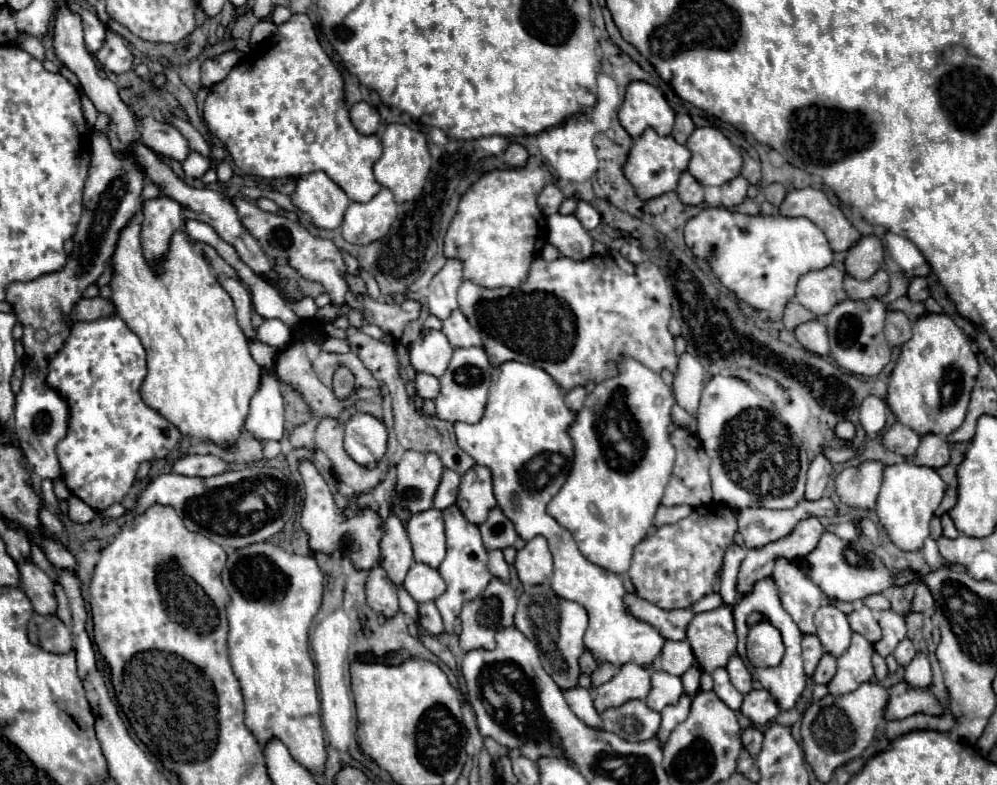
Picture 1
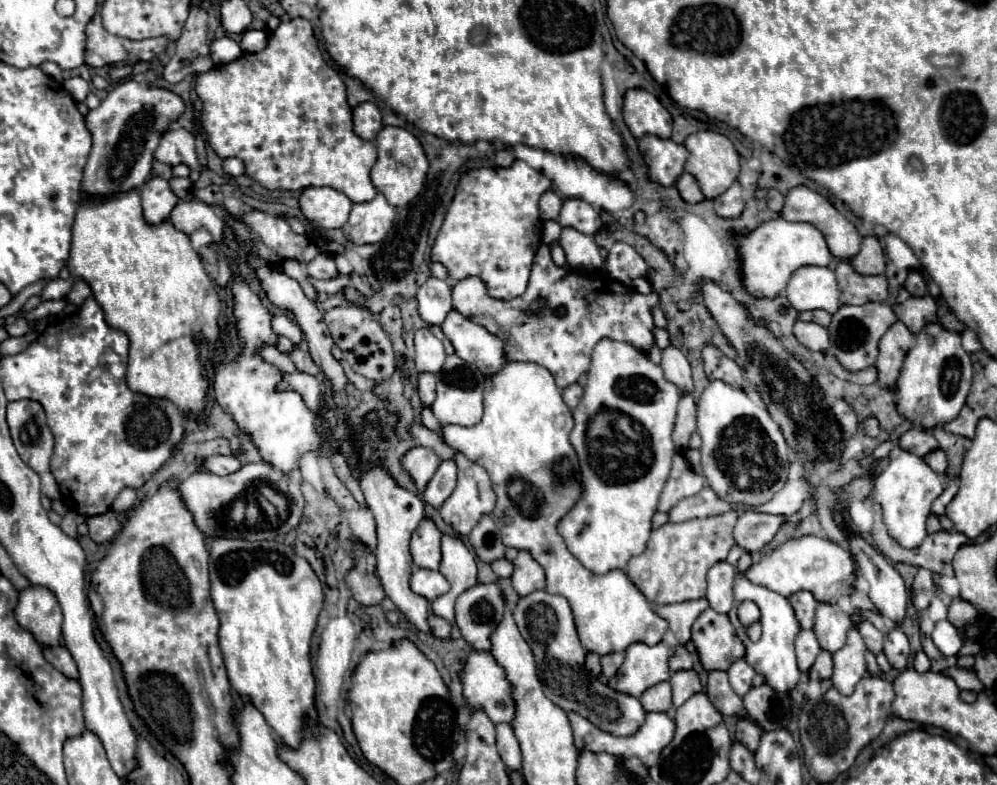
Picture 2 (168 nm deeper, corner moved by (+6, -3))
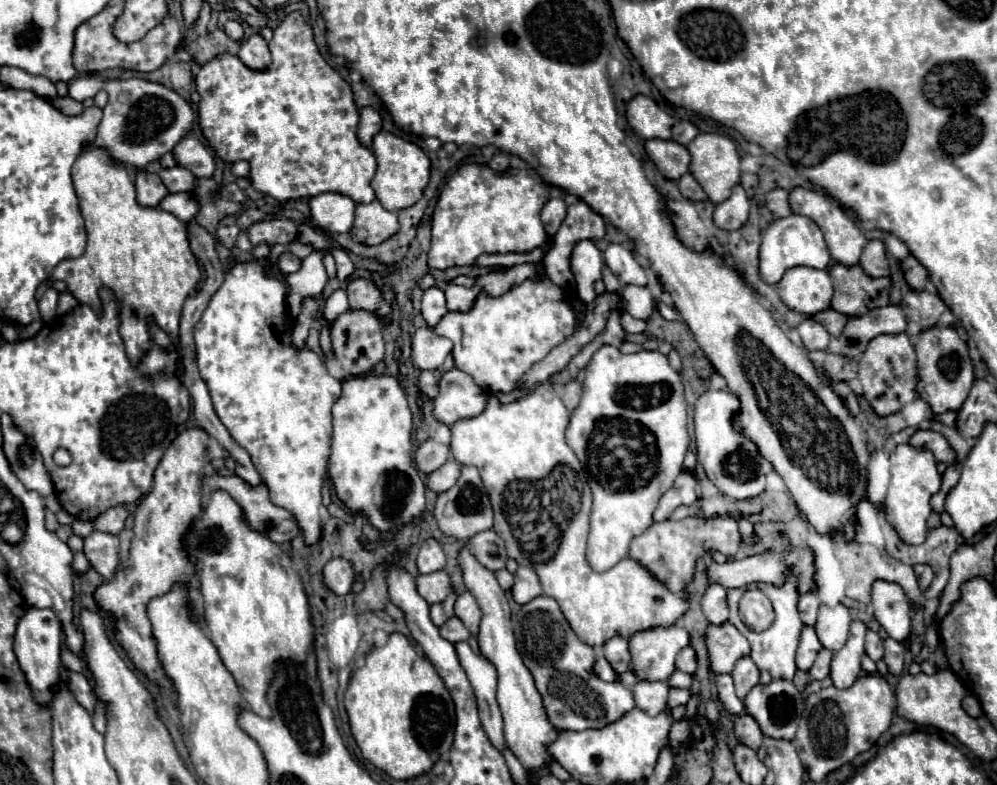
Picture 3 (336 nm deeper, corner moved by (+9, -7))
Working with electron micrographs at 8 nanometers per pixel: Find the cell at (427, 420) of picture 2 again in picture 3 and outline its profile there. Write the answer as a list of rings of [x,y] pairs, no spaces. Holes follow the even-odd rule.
[[[464,465],[462,475],[456,481],[456,485],[452,489],[448,489],[446,493],[438,495],[438,501],[434,507],[434,517],[436,517],[440,531],[448,537],[458,539],[458,541],[466,541],[472,535],[492,527],[492,505],[484,491],[484,485],[482,485],[482,479],[480,479],[480,473],[476,467]]]

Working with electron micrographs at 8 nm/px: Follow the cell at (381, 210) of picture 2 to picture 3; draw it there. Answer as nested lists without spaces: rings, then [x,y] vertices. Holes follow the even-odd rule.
[[[374,199],[368,205],[356,205],[354,227],[350,229],[350,235],[356,243],[380,245],[396,231],[398,231],[396,213],[384,209],[378,199]]]

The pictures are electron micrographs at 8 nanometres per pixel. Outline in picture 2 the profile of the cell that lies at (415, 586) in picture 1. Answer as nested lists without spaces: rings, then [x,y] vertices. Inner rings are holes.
[[[415,569],[415,573],[411,575],[411,589],[423,597],[427,597],[429,601],[445,595],[449,591],[449,581],[439,573],[439,571],[431,571],[431,569]]]

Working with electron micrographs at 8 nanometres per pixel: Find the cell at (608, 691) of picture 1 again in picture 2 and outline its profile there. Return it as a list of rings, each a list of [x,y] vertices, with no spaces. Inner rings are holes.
[[[659,641],[657,645],[633,643],[625,649],[625,661],[619,667],[619,673],[611,679],[611,687],[621,693],[631,693],[641,697],[641,693],[661,681],[667,681],[669,675],[669,657],[673,647]]]

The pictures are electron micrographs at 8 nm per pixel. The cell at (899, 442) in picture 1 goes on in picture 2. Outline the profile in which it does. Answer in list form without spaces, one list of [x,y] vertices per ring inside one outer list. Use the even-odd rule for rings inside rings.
[[[913,427],[913,429],[909,429],[907,433],[903,433],[899,437],[899,447],[909,451],[909,453],[915,453],[919,457],[925,457],[927,453],[937,451],[939,443],[937,443],[937,439],[933,435],[929,435],[921,427]]]

